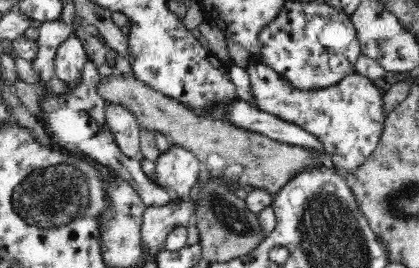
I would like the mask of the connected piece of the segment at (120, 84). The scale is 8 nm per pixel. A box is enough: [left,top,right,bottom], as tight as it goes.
[98,73,318,194]

